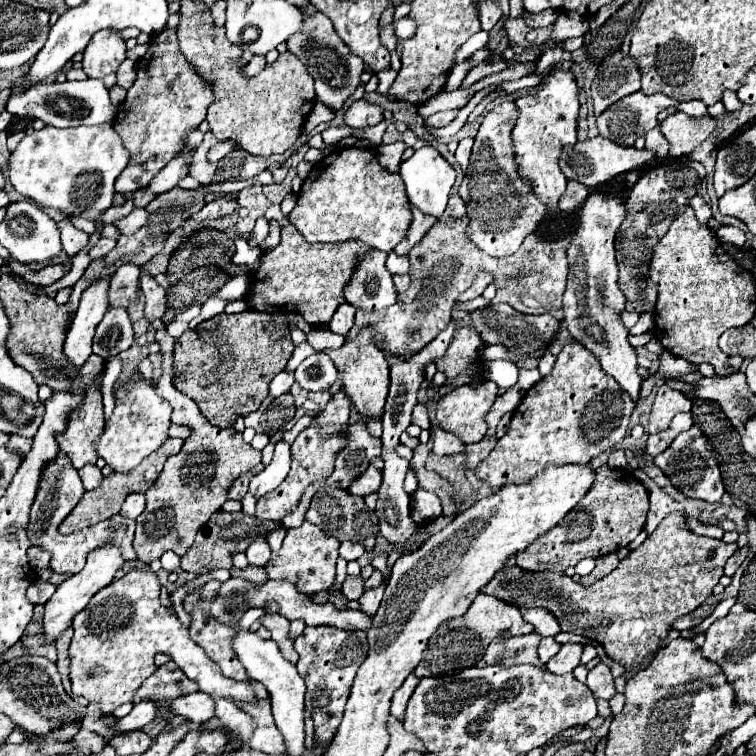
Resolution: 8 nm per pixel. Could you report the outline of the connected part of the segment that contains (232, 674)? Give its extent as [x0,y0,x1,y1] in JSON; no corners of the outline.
[190,581,248,681]

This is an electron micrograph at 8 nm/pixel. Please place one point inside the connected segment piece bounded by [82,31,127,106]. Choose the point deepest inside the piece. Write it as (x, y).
(106, 51)

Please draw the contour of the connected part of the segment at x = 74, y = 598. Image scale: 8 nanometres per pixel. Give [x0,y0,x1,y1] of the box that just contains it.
[42,543,124,641]

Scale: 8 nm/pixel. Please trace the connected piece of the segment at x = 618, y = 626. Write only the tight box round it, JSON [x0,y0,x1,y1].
[482,511,736,671]

